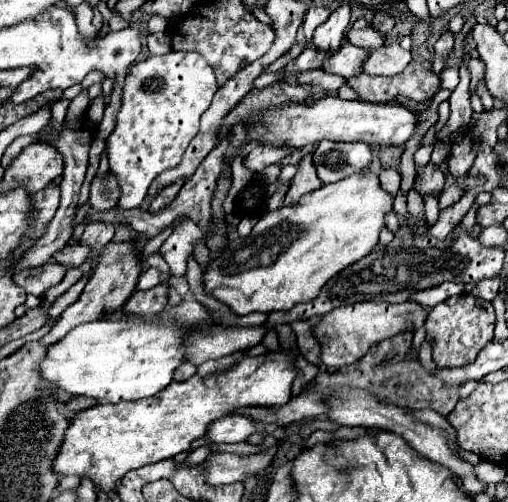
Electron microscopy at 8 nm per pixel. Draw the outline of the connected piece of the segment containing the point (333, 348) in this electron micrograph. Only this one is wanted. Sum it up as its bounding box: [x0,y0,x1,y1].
[313,301,427,367]

